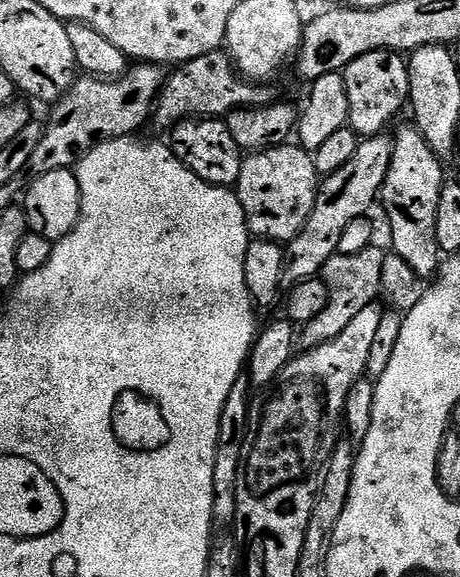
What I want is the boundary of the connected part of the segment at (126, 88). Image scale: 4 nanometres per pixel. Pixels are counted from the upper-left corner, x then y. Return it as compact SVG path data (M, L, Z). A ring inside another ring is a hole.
M139 63L132 66L120 79L96 79L94 77L76 78L71 91L64 99L54 104L51 120L46 120L41 145L33 152L29 168L32 176L44 175L62 167L71 169L78 164L83 156L88 155L98 143L105 143L109 139L126 139L134 136L135 131L146 119L150 120L153 108L163 90L165 71L162 66L153 63Z

